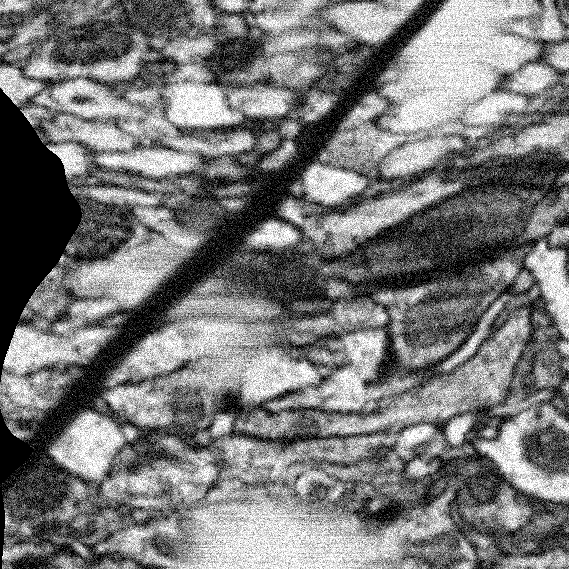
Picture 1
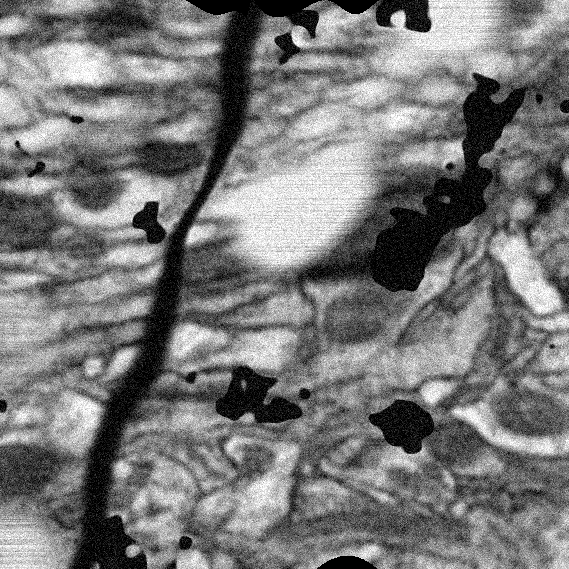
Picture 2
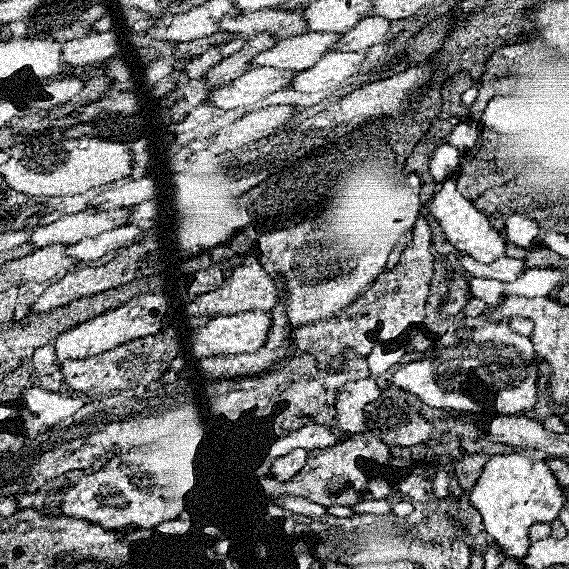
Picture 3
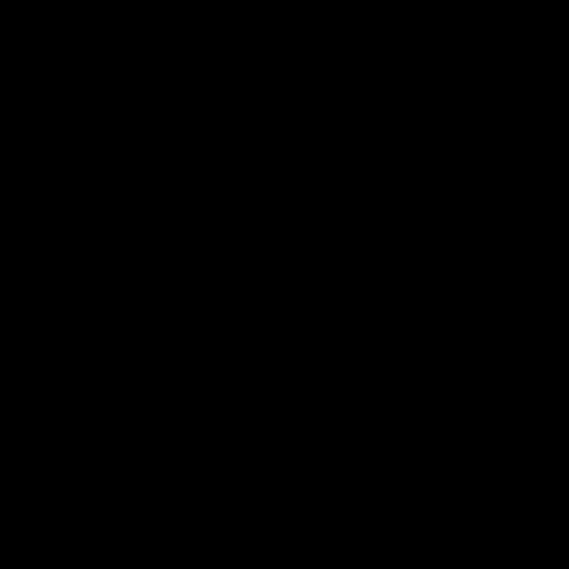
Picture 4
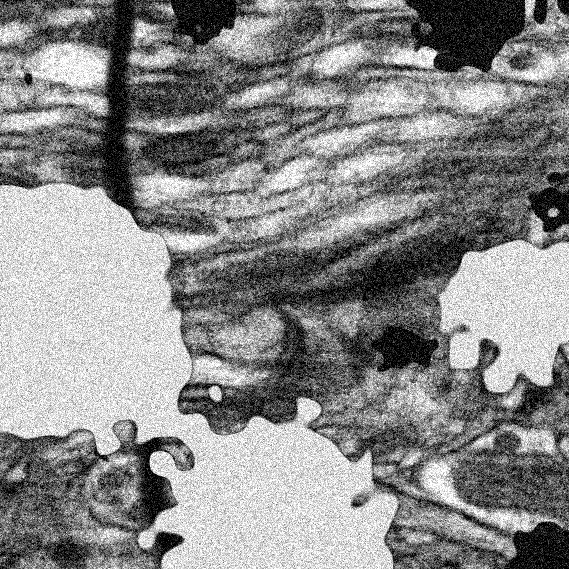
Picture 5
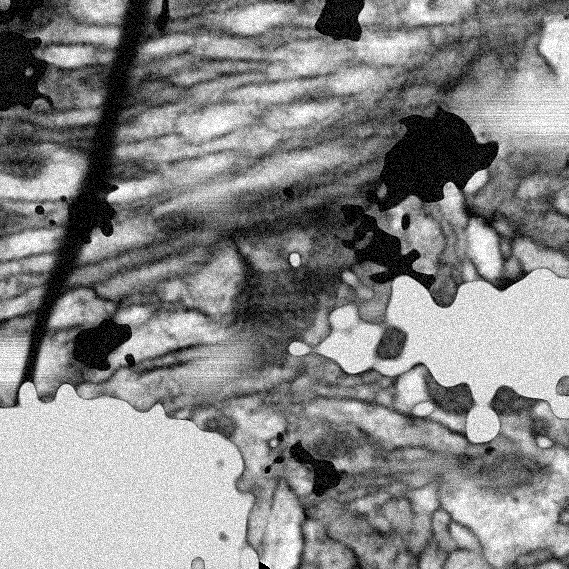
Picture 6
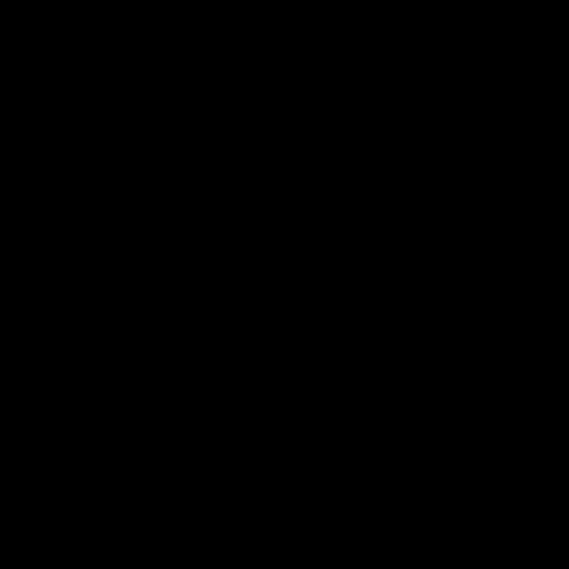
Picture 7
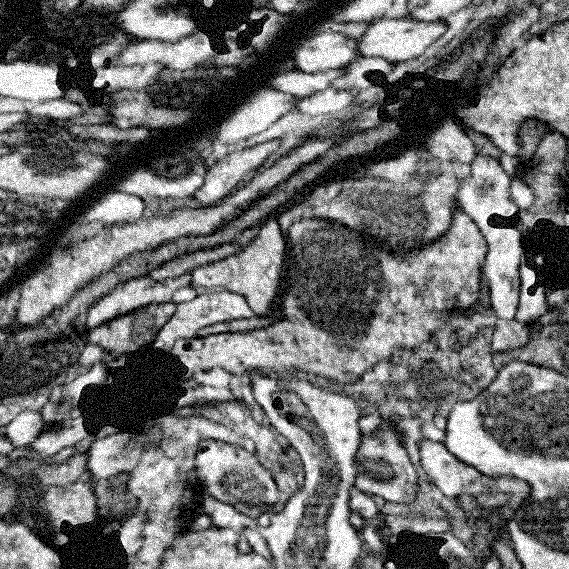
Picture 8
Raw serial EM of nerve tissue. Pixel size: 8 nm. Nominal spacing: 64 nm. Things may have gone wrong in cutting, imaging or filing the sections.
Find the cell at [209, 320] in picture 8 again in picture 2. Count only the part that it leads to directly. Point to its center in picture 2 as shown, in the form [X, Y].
[271, 349]

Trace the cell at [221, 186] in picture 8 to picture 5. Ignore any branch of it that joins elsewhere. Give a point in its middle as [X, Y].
[264, 226]

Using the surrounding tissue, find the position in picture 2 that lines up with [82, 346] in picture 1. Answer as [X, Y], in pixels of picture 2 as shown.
[22, 302]

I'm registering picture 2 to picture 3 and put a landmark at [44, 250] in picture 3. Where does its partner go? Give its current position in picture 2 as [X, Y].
[93, 277]

